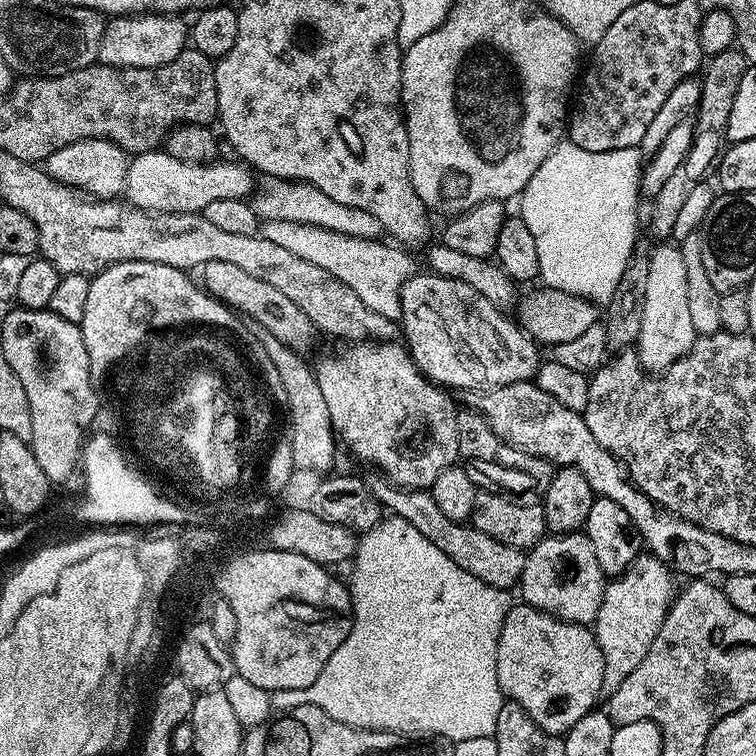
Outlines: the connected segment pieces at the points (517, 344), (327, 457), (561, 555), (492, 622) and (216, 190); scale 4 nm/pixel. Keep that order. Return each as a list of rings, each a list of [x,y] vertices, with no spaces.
[[[415,274],[401,286],[398,320],[413,364],[433,384],[479,394],[535,377],[542,363],[542,356],[536,353],[538,345],[513,317],[511,320],[466,282],[427,275]]]
[[[257,327],[259,341],[265,346],[264,354],[270,356],[271,368],[278,370],[280,387],[286,392],[288,403],[288,426],[293,442],[294,462],[299,471],[327,473],[336,460],[338,437],[330,422],[330,410],[326,406],[326,397],[318,386],[318,378],[311,363],[303,360],[301,353],[286,342],[274,338],[270,330]]]
[[[583,531],[567,534],[548,534],[525,555],[522,578],[518,585],[519,599],[525,604],[534,606],[546,614],[558,617],[571,624],[591,625],[598,614],[598,606],[602,606],[602,598],[606,587],[606,577],[602,566],[598,566],[598,558],[594,558],[594,546],[590,546],[590,538]]]
[[[393,515],[381,519],[380,523],[359,537],[353,564],[354,574],[350,581],[352,629],[346,642],[342,642],[342,646],[338,646],[338,650],[334,650],[334,654],[330,658],[330,662],[326,662],[322,674],[318,674],[318,678],[314,678],[314,682],[310,682],[310,686],[306,686],[302,690],[282,690],[278,693],[279,703],[281,700],[285,709],[313,704],[326,710],[326,714],[330,714],[330,718],[348,724],[351,728],[375,728],[378,732],[399,732],[401,736],[409,738],[441,736],[455,742],[466,738],[495,736],[498,714],[506,702],[506,697],[498,686],[498,670],[496,669],[498,634],[502,634],[506,614],[514,603],[513,597],[508,597],[511,595],[505,589],[490,586],[486,582],[474,578],[474,574],[466,574],[466,570],[462,570],[462,566],[458,566],[450,558],[446,558],[446,554],[442,554],[442,550],[438,550],[438,546],[434,546],[434,542],[430,542],[430,538],[418,534],[418,530],[414,530],[414,526],[410,526],[410,522]]]
[[[167,150],[142,152],[131,157],[123,195],[127,203],[147,212],[199,212],[218,198],[248,200],[254,191],[253,169],[243,163],[191,164],[174,158]]]

